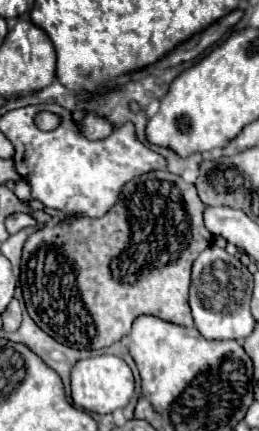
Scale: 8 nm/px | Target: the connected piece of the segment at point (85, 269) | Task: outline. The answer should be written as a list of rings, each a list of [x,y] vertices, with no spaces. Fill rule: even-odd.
[[[158,170],[158,172],[142,174],[136,180],[130,180],[124,186],[118,204],[112,206],[102,218],[78,218],[78,220],[64,220],[62,224],[54,224],[54,226],[44,226],[42,230],[34,232],[26,240],[24,250],[22,250],[20,286],[22,286],[22,294],[24,294],[24,302],[26,302],[28,314],[56,342],[66,344],[70,348],[78,348],[78,350],[100,350],[100,348],[112,346],[114,342],[120,342],[124,336],[130,334],[130,326],[132,326],[134,318],[138,318],[142,314],[156,316],[156,318],[162,318],[162,320],[172,322],[172,324],[178,324],[178,326],[194,326],[192,314],[190,314],[190,306],[188,306],[190,270],[192,270],[192,264],[198,258],[198,254],[202,250],[206,250],[214,242],[212,232],[204,226],[204,210],[206,210],[206,206],[198,198],[194,184],[184,182],[180,176],[176,176],[176,174],[168,172],[168,170]]]

